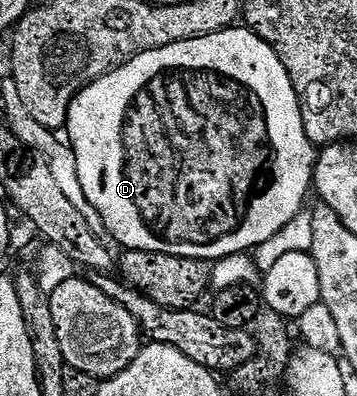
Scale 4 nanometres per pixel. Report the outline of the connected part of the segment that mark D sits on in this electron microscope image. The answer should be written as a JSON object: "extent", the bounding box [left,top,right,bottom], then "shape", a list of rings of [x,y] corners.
{"extent":[65,25,316,261],"shape":[[[235,25],[226,27],[222,31],[217,31],[211,35],[201,35],[195,39],[188,41],[180,41],[172,45],[164,45],[160,49],[152,49],[140,53],[136,57],[132,57],[129,63],[122,63],[110,71],[107,75],[101,75],[94,82],[84,88],[72,101],[70,112],[66,118],[65,134],[68,136],[70,147],[74,150],[76,157],[76,169],[80,177],[80,185],[84,185],[84,197],[88,197],[88,201],[96,209],[96,213],[100,213],[102,223],[105,225],[109,238],[114,238],[119,243],[119,248],[128,251],[151,251],[152,253],[168,253],[172,257],[184,257],[185,259],[204,259],[207,261],[217,261],[228,257],[229,255],[241,255],[250,253],[255,250],[262,242],[268,241],[269,238],[276,236],[286,225],[293,221],[293,218],[304,211],[302,202],[306,199],[306,194],[311,194],[312,180],[314,177],[314,164],[316,162],[316,147],[311,143],[306,130],[304,129],[304,121],[302,120],[302,110],[298,104],[298,94],[290,80],[288,69],[284,69],[284,65],[280,61],[280,57],[276,57],[276,53],[269,45],[260,38],[260,36],[251,31],[245,25]]]}

